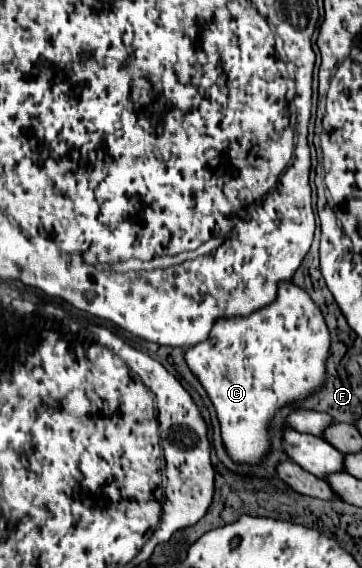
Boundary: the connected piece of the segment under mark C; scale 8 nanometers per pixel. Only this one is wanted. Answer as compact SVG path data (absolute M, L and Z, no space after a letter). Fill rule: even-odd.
M286 282L278 290L278 298L270 306L264 306L262 310L256 310L246 318L218 320L210 332L210 338L192 346L186 352L186 362L190 370L198 376L216 408L224 446L236 462L254 464L262 460L262 456L270 450L268 424L272 414L288 402L306 398L322 384L328 348L330 334L320 314L320 308L302 288Z

